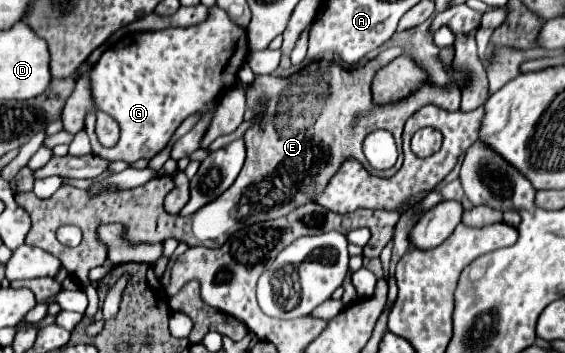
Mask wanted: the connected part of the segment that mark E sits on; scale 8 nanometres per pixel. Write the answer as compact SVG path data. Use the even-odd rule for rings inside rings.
M390 47L362 67L348 69L334 61L316 61L286 79L258 75L254 85L246 93L246 107L254 111L254 123L244 133L248 151L246 163L234 185L194 215L176 217L164 211L162 201L166 193L174 188L172 177L154 177L152 181L136 189L102 193L96 197L90 197L86 191L76 187L60 187L50 199L38 199L34 193L22 193L16 195L16 203L24 207L32 219L32 229L26 237L26 243L52 253L62 261L72 277L78 277L82 283L86 283L86 295L90 299L86 315L92 319L98 309L98 295L88 281L88 271L106 261L106 249L100 247L100 241L96 241L94 233L98 225L124 223L128 235L126 239L132 243L162 243L168 237L176 237L190 247L220 247L232 233L242 227L284 217L292 209L310 203L312 197L328 185L330 177L338 171L340 163L346 157L360 159L360 163L373 175L392 177L404 161L402 133L406 119L426 103L434 103L446 111L458 111L460 107L460 91L456 87L442 89L438 85L422 85L416 93L412 93L408 99L400 100L396 105L376 107L370 95L372 77L398 53L402 53L400 47ZM320 63L322 69L312 69ZM374 129L390 131L398 143L396 165L382 172L373 169L362 153L362 141ZM62 225L78 225L82 229L84 237L76 249L64 247L56 239L56 231Z

